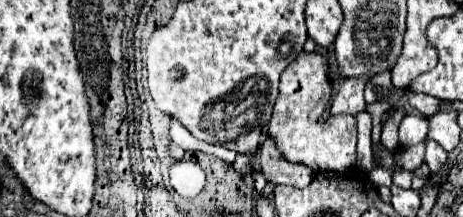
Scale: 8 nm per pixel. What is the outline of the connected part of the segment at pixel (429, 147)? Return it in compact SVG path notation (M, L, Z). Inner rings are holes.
M436 141L426 143L426 163L432 169L432 175L438 175L446 163L446 151Z

